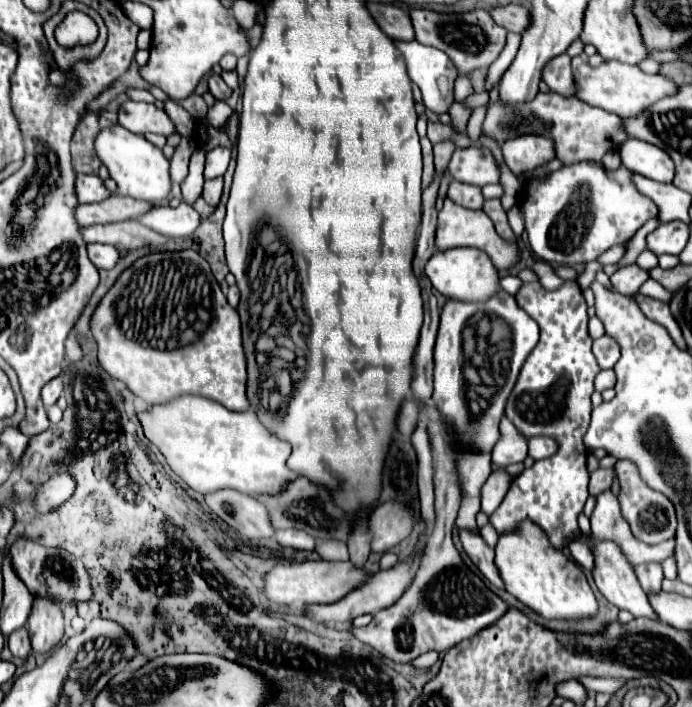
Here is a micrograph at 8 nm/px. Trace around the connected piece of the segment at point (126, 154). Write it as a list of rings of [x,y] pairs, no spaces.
[[[120,125],[108,127],[98,133],[96,137],[96,153],[100,161],[108,167],[110,177],[118,185],[118,193],[132,197],[132,199],[142,199],[152,205],[162,205],[168,203],[168,195],[172,189],[172,177],[170,177],[170,161],[164,157],[162,149],[152,145],[150,141],[144,139],[144,135],[136,135]]]

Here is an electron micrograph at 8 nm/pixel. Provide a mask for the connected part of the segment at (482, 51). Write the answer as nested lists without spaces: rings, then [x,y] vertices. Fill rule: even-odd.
[[[414,9],[410,11],[410,19],[416,31],[416,41],[444,51],[456,63],[456,67],[464,71],[464,75],[468,75],[468,71],[474,71],[478,67],[490,67],[506,45],[508,31],[500,27],[492,19],[492,15],[484,9],[476,9],[462,15],[446,15],[446,13],[434,13],[428,9]]]

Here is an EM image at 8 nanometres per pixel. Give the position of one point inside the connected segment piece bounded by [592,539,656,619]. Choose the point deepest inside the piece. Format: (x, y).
(614, 575)

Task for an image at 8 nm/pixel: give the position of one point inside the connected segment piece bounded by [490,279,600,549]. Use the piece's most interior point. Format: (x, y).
(552, 397)

